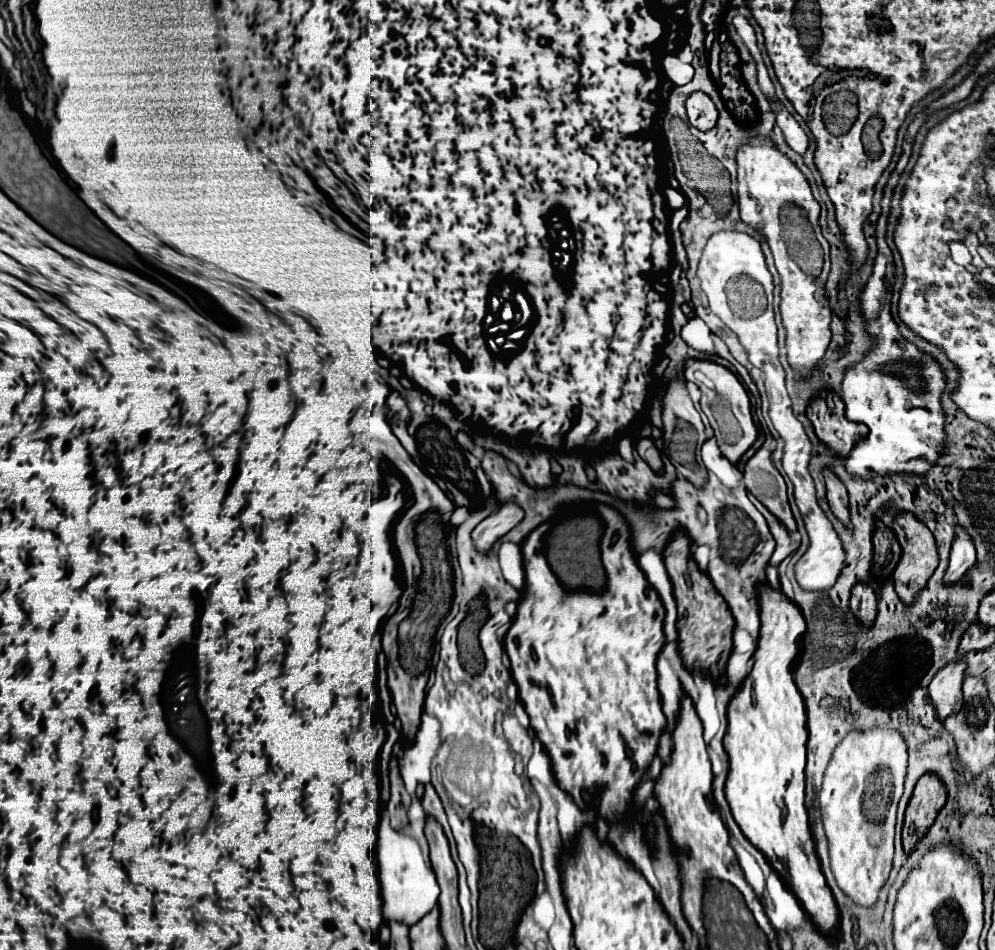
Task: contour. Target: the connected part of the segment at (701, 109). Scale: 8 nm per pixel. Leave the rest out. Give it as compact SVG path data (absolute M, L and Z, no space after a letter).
M693 92L687 98L687 116L689 124L699 130L711 130L717 122L717 108L705 92Z

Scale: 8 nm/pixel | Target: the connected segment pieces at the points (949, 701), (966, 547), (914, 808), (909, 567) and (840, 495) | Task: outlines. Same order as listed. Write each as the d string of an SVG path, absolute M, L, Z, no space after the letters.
M965 660L949 662L939 670L939 674L933 676L929 684L929 696L941 720L959 710L959 706L963 704L961 682L965 678L965 668L967 668Z
M955 526L955 538L951 544L951 560L947 568L947 582L955 582L963 578L963 574L975 564L975 546L971 536L967 534L965 528Z
M923 774L917 784L915 792L907 804L905 824L903 824L903 850L905 854L915 848L915 842L929 830L931 822L937 818L939 810L947 800L947 790L937 774Z
M901 512L895 516L893 520L893 532L901 544L901 560L895 568L895 574L893 574L893 580L895 580L895 590L899 594L899 598L907 604L913 602L913 598L919 594L919 590L927 584L927 580L931 578L931 574L935 572L937 568L937 546L935 546L935 538L931 534L931 530L921 522L917 520L915 514L909 514L909 512Z
M825 470L823 478L825 478L825 484L827 484L827 500L829 500L831 510L835 512L835 516L841 522L849 524L849 500L847 500L845 486L837 480L837 476L831 470Z

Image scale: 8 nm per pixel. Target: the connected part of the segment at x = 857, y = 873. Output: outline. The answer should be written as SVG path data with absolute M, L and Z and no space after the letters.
M875 726L863 732L849 732L835 748L833 758L825 770L819 792L821 820L829 840L831 870L839 888L859 906L871 908L885 884L893 866L893 834L897 804L903 794L903 780L907 772L907 744L899 730L891 726Z

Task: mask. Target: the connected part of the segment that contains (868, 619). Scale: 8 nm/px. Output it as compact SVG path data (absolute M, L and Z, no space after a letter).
M857 584L851 594L851 610L865 626L871 626L877 616L877 592L867 584Z

